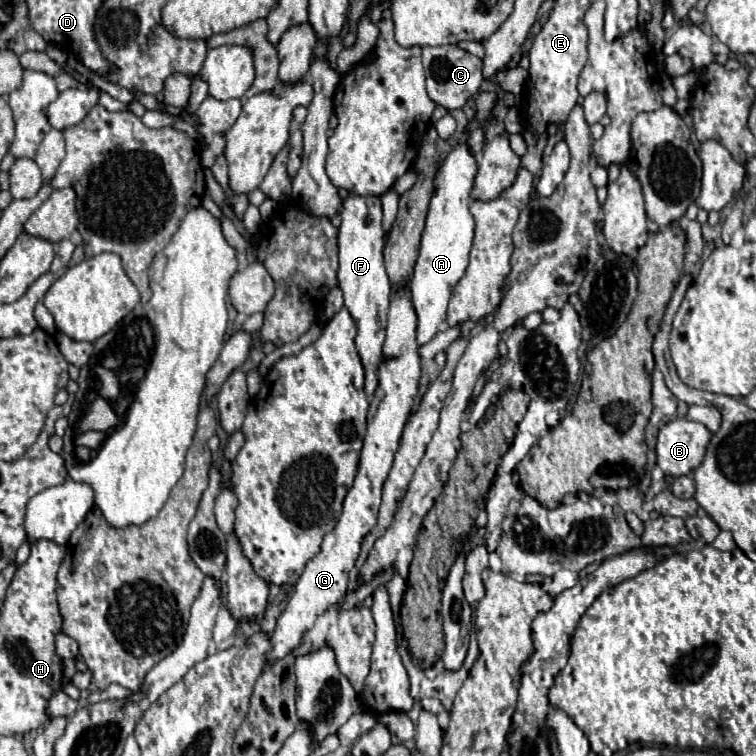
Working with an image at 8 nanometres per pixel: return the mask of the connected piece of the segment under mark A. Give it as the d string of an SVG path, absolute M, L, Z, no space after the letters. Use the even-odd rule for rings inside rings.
M459 142L443 160L435 176L435 192L431 196L425 232L421 236L419 258L415 264L415 274L409 282L411 302L417 312L417 342L425 344L437 334L437 326L447 316L447 304L453 286L461 276L465 276L469 250L473 242L473 216L469 212L469 196L473 190L473 180L477 174L477 162L473 152L469 152L467 142Z

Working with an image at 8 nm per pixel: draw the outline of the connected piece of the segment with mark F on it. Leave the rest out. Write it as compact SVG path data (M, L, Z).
M347 196L341 208L341 226L339 226L339 288L343 290L345 306L357 322L355 346L365 366L365 392L371 396L377 386L377 364L381 362L387 312L391 300L391 284L383 266L383 246L385 232L381 226L383 210L379 196Z

